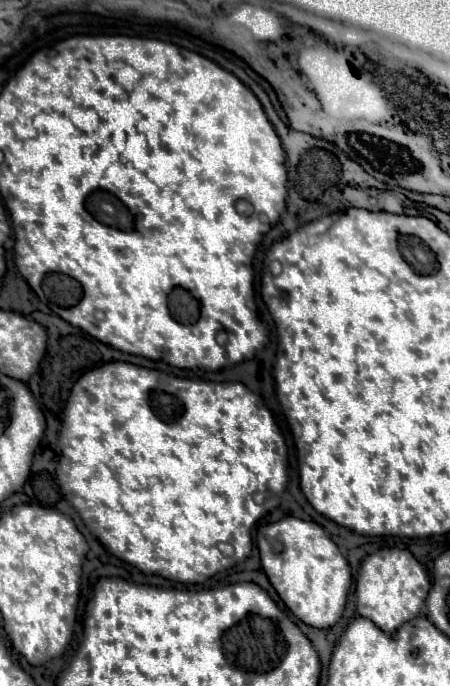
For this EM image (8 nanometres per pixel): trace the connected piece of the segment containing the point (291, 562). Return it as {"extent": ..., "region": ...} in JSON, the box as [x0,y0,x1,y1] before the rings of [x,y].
{"extent":[256,517,352,629],"region":[[[284,517],[276,523],[260,527],[256,543],[260,549],[262,569],[280,599],[298,619],[306,625],[328,629],[342,617],[352,583],[350,565],[318,523],[302,521],[298,517]]]}

